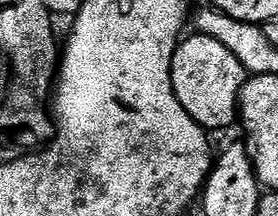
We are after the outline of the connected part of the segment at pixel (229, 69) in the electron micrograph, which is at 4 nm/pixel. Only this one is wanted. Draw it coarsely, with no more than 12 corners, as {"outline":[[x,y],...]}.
{"outline":[[188,35],[173,90],[202,128],[236,123],[249,74],[217,38]]}

